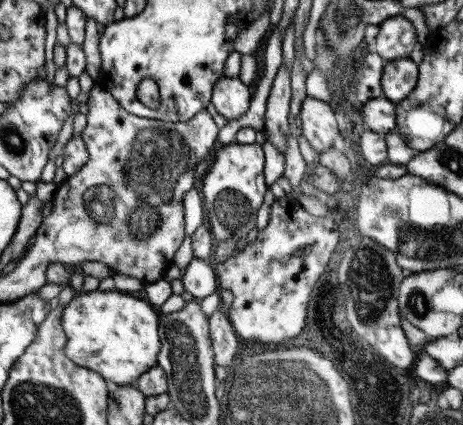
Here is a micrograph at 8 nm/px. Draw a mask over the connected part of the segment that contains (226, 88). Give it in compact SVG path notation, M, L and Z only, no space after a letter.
M219 77L211 91L210 103L217 114L227 122L236 120L246 112L250 96L247 86L238 78Z

